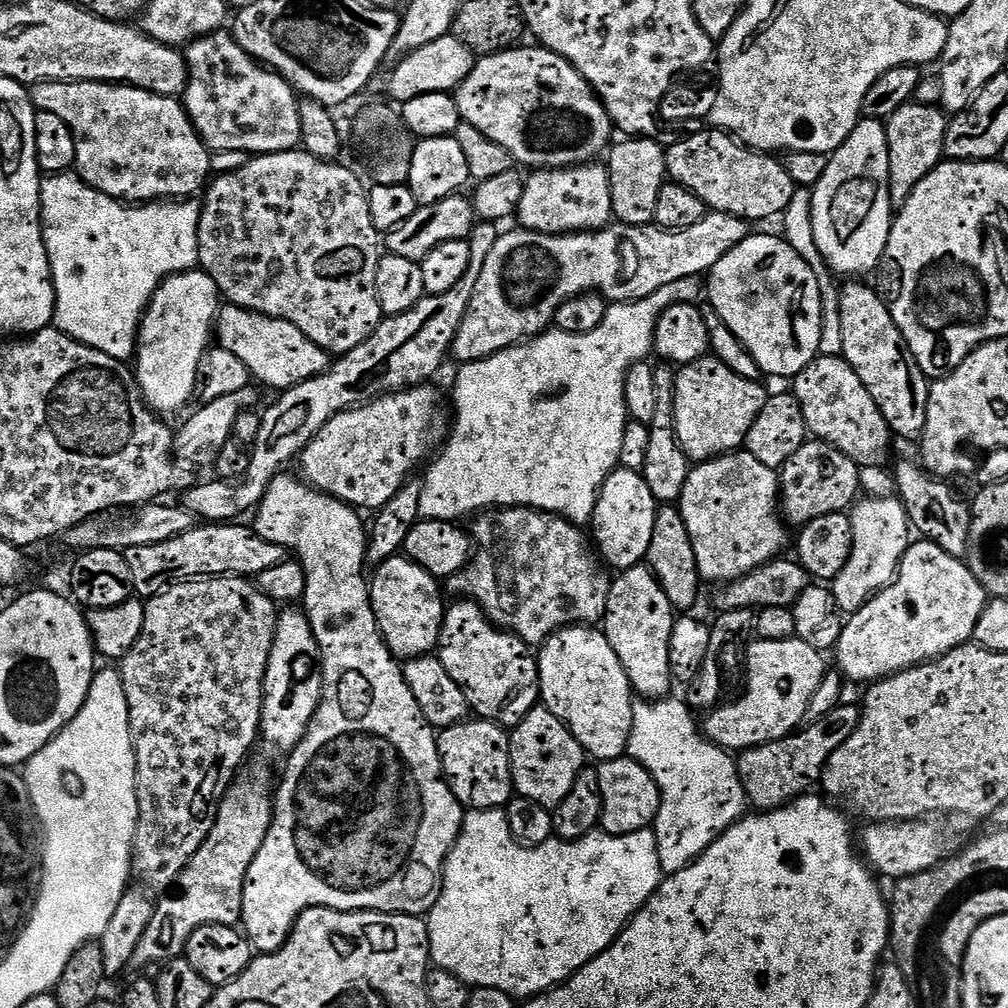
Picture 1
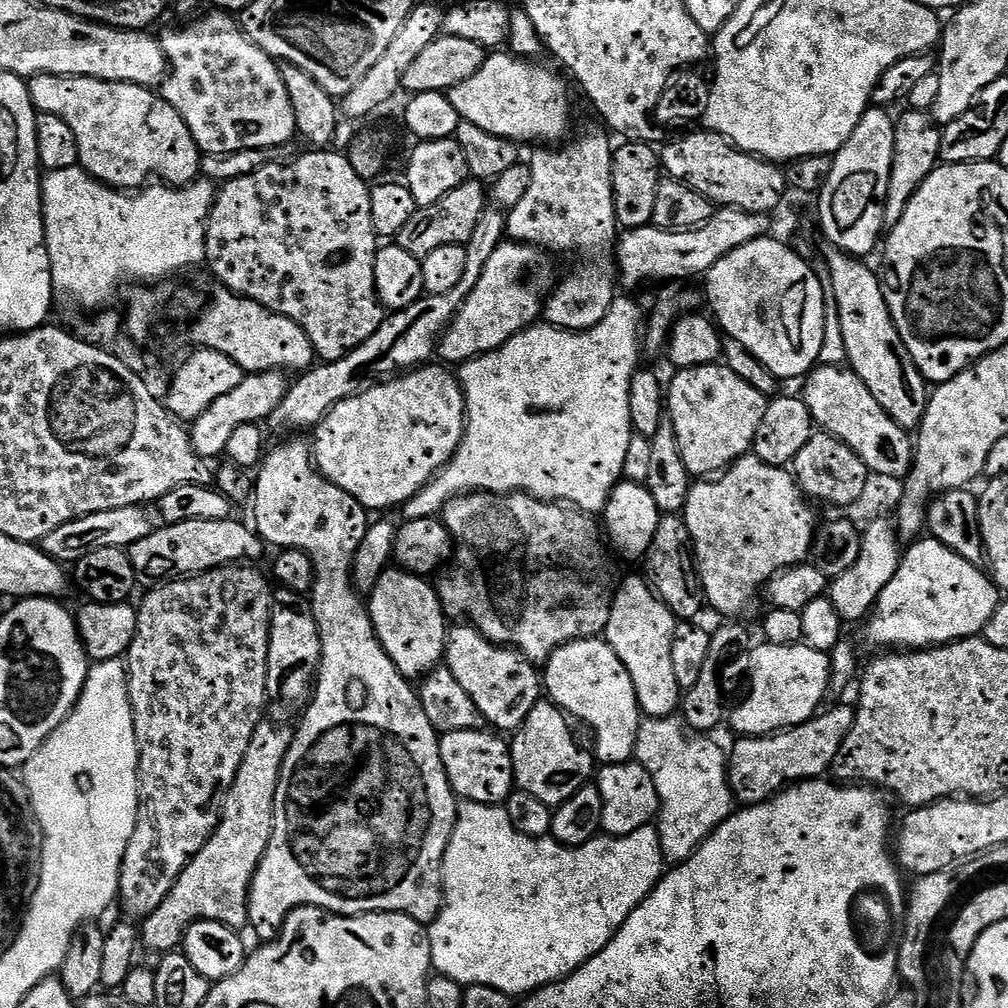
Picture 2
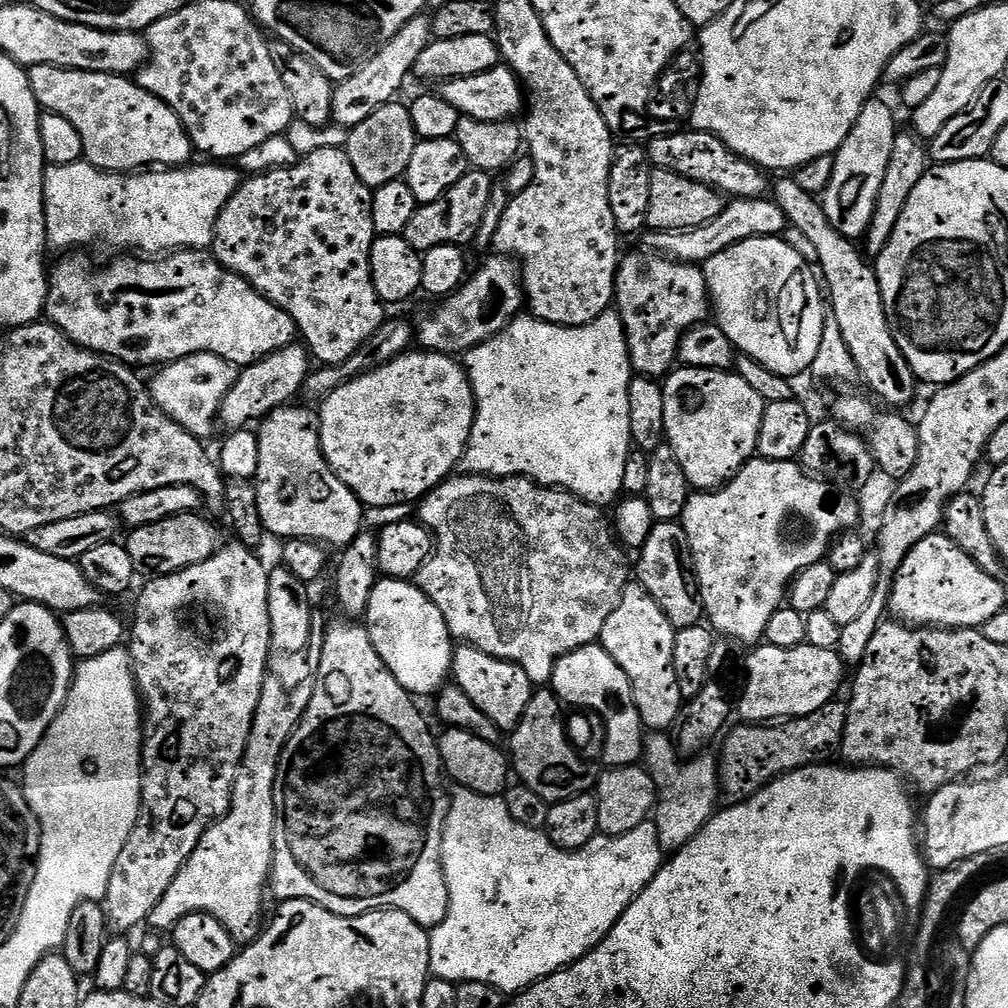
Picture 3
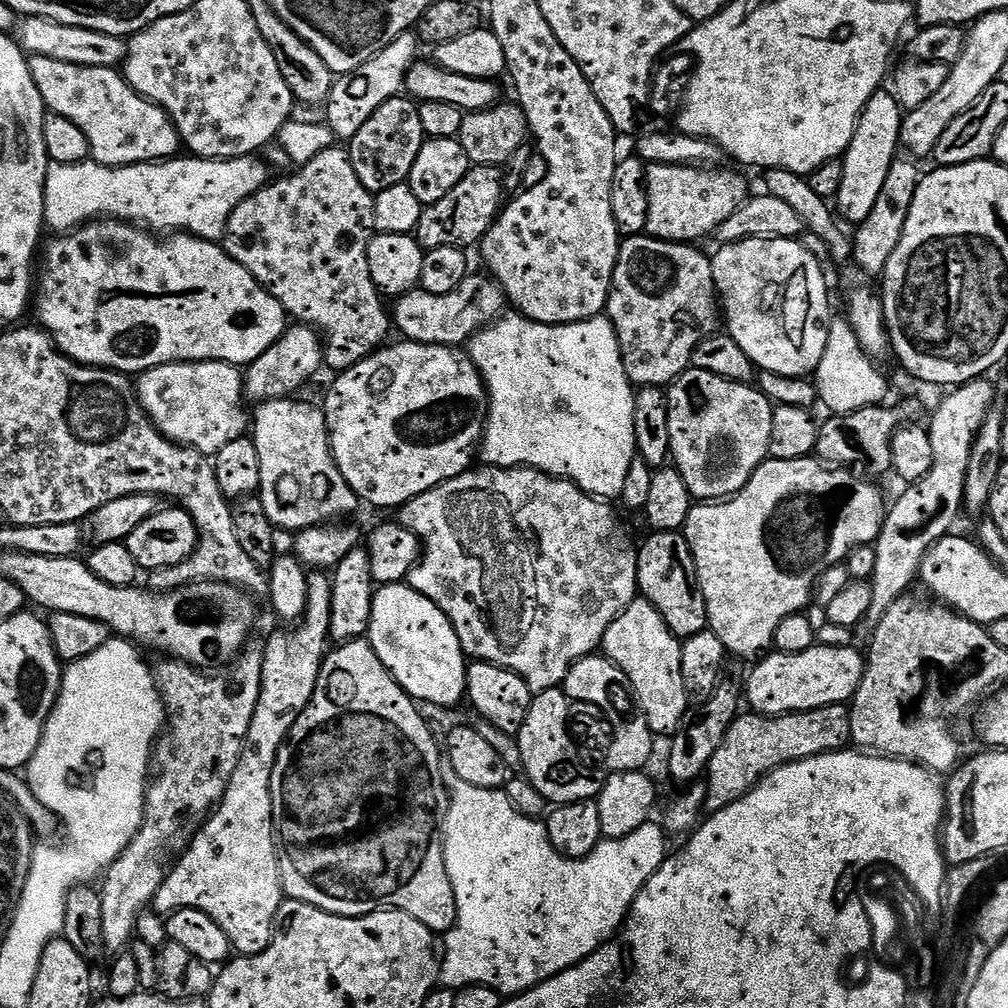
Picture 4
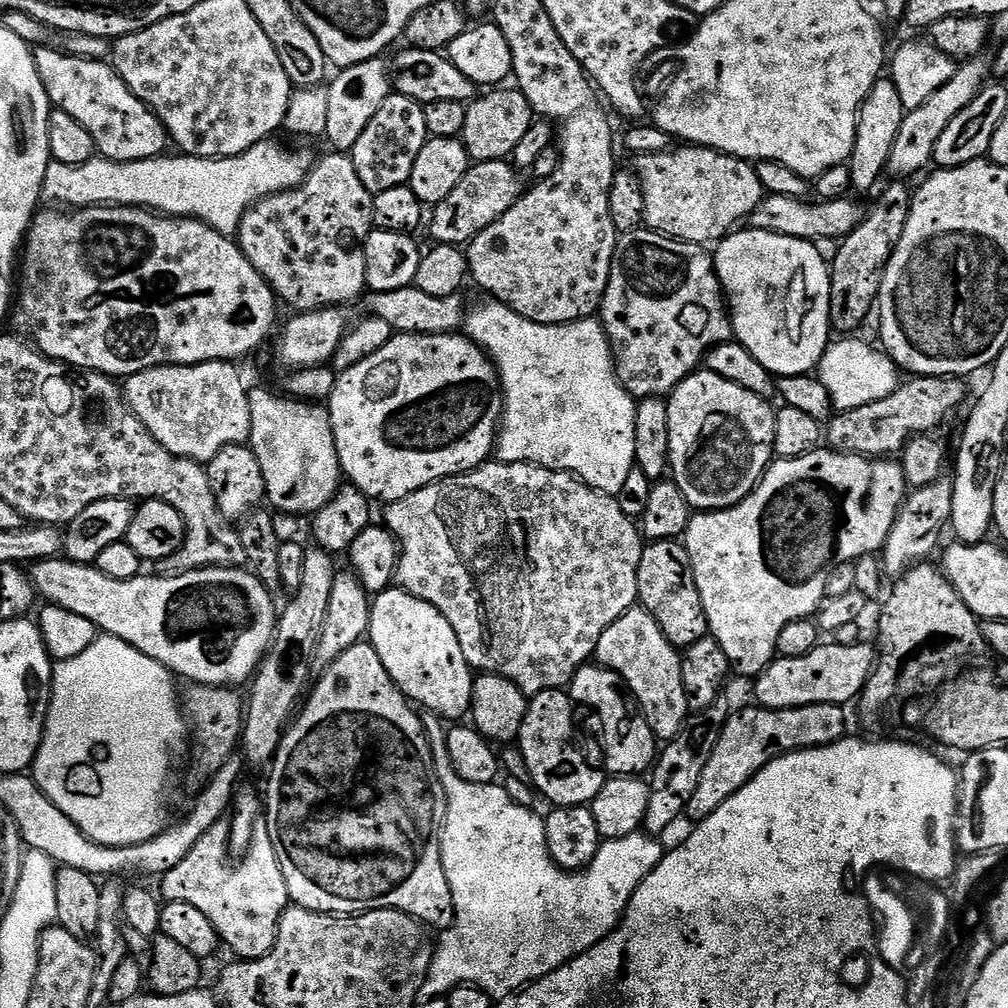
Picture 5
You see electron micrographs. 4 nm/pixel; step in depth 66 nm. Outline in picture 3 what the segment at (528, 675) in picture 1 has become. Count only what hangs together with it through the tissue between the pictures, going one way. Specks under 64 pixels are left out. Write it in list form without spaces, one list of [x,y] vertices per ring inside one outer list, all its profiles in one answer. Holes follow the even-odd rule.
[[[460,646],[452,657],[452,676],[454,683],[466,690],[470,702],[474,702],[474,706],[494,722],[494,726],[501,730],[515,730],[519,726],[534,691],[533,682],[522,666],[509,660],[499,660],[471,646]]]

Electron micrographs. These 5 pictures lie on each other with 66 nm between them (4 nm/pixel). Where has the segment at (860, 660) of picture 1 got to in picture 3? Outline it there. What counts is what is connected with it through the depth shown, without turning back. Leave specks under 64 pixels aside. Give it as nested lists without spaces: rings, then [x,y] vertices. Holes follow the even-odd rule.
[[[933,534],[922,538],[906,556],[892,581],[890,612],[897,621],[925,628],[983,629],[994,614],[1006,606],[1005,585],[1000,584],[970,554],[966,554],[951,538]]]

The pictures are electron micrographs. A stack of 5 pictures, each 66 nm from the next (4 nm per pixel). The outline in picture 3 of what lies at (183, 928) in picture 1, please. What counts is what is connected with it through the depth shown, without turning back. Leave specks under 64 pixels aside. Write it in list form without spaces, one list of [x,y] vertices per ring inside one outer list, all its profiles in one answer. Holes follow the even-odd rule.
[[[275,674],[264,677],[250,738],[232,787],[232,805],[221,820],[208,827],[194,854],[190,854],[174,882],[170,882],[170,890],[162,894],[162,902],[150,910],[146,921],[149,929],[168,934],[186,914],[205,912],[226,926],[237,945],[247,946],[260,935],[260,915],[264,912],[264,892],[266,896],[276,841],[274,782],[286,742],[300,725],[311,697],[311,683],[287,688]]]

